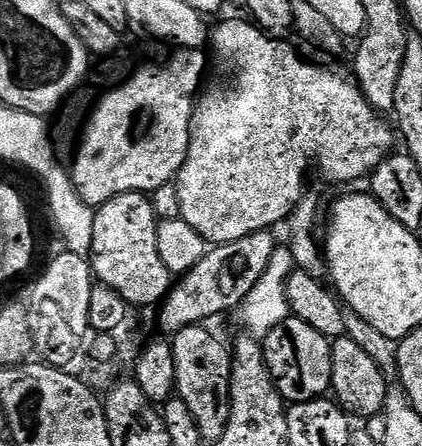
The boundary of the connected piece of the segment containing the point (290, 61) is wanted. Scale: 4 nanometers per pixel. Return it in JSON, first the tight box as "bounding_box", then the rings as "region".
{"bounding_box":[177,18,396,244],"region":[[[231,18],[228,22],[223,22],[215,31],[210,31],[209,42],[215,49],[215,58],[223,65],[223,70],[231,79],[223,82],[220,86],[211,86],[202,91],[195,108],[195,117],[191,128],[191,143],[185,164],[179,169],[177,175],[177,187],[180,196],[180,212],[184,222],[188,222],[195,231],[201,235],[204,242],[208,244],[222,244],[241,240],[250,234],[256,234],[262,230],[270,231],[271,226],[278,222],[286,223],[291,214],[295,211],[295,205],[305,196],[303,181],[307,178],[307,162],[312,162],[325,177],[331,182],[355,182],[358,178],[366,179],[374,170],[383,163],[383,159],[392,153],[396,135],[391,135],[393,126],[386,122],[387,118],[374,107],[350,77],[338,74],[335,70],[326,70],[323,66],[318,66],[315,62],[306,62],[287,40],[280,40],[270,34],[264,34],[258,26],[250,21],[242,22],[239,18]]]}

